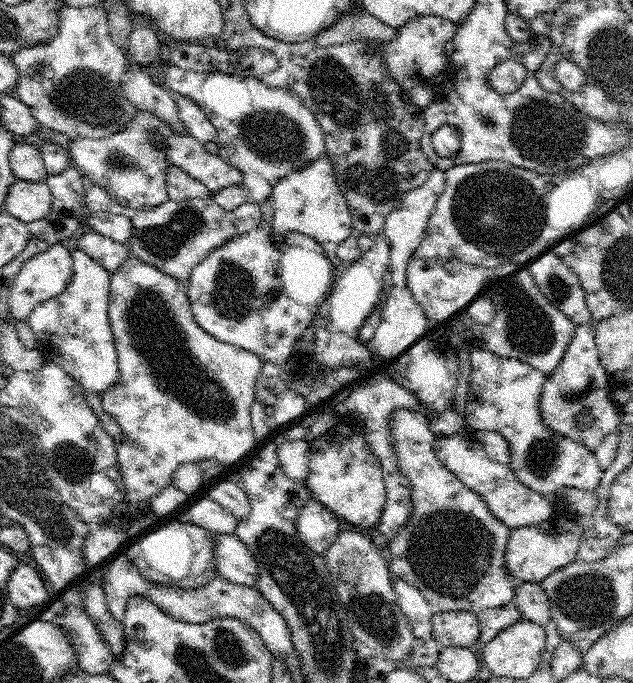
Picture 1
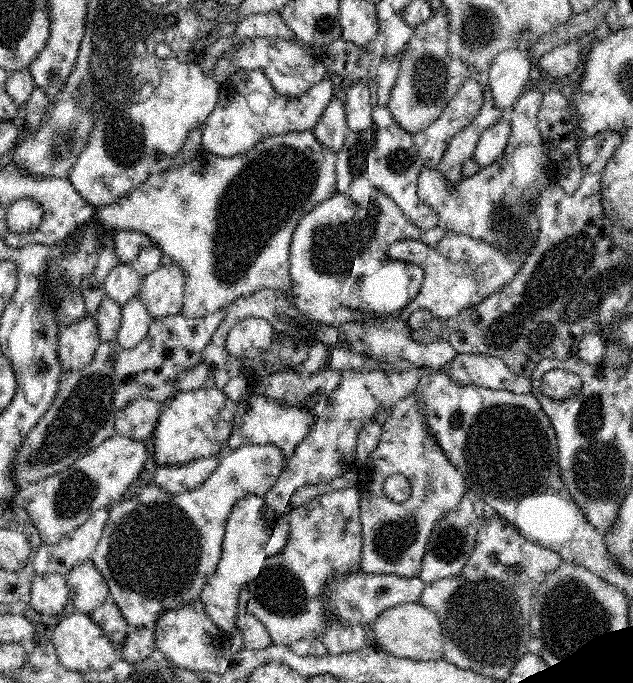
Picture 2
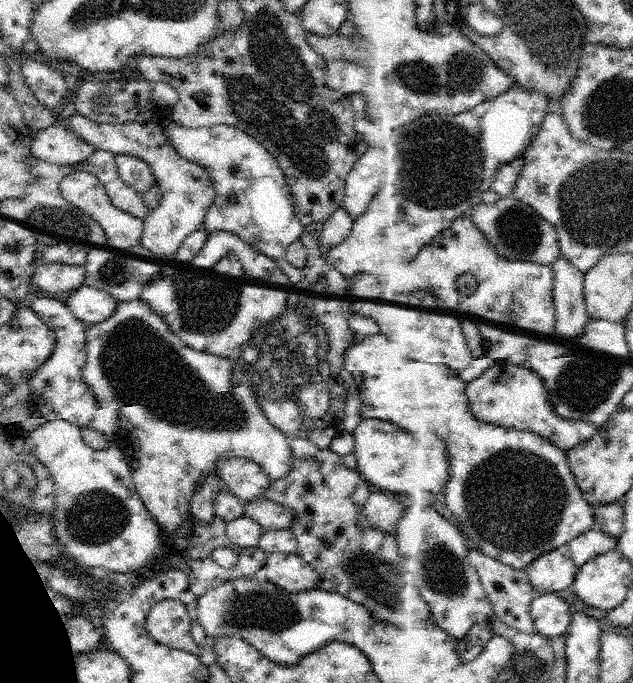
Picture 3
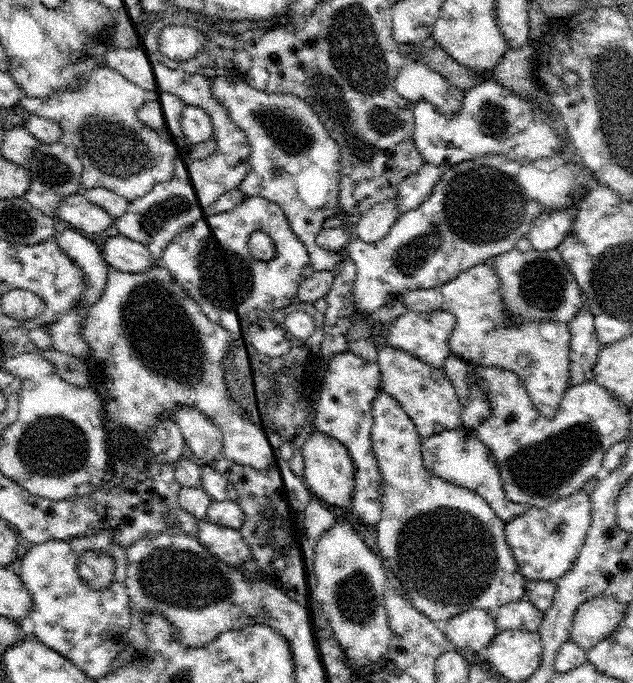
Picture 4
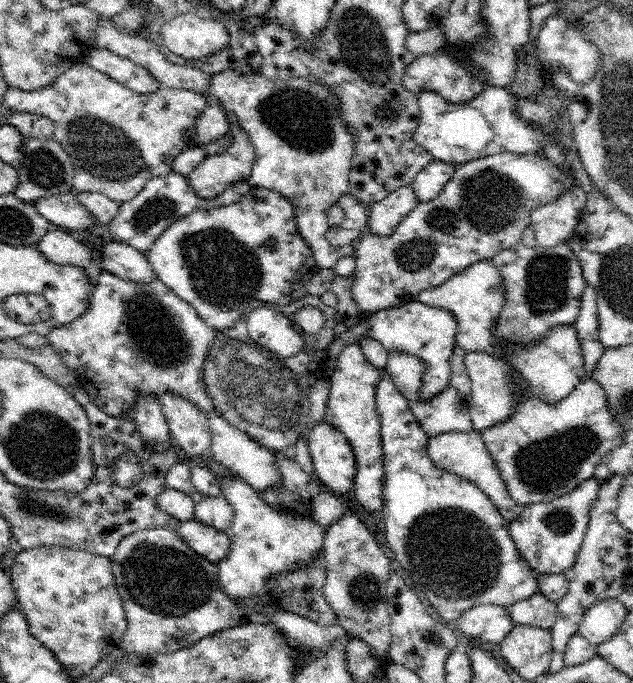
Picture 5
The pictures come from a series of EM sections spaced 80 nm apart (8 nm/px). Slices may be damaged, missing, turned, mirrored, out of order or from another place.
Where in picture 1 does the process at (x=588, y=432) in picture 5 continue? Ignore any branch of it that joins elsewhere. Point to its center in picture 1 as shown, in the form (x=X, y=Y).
(x=504, y=397)

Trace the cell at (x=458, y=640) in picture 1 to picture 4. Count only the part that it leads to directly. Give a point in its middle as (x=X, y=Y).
(x=473, y=630)

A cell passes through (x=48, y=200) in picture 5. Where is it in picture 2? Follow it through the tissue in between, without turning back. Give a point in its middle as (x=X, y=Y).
(x=358, y=108)

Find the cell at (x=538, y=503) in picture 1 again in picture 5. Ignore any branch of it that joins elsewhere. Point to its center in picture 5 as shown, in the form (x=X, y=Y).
(x=462, y=453)

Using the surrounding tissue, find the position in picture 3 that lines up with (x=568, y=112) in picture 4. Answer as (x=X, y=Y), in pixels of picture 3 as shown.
(x=493, y=52)

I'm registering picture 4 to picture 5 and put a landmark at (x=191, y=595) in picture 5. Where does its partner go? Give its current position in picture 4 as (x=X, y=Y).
(x=202, y=591)

